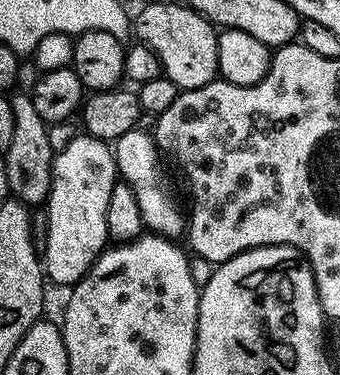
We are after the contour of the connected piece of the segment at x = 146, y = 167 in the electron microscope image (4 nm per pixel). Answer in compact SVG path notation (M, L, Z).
M134 128L126 132L115 142L115 157L120 177L135 192L135 200L139 200L139 212L143 216L146 227L154 234L174 240L180 239L187 230L187 218L183 213L183 206L177 203L175 195L169 191L165 183L165 174L161 171L162 155L157 149L156 142L141 128Z

